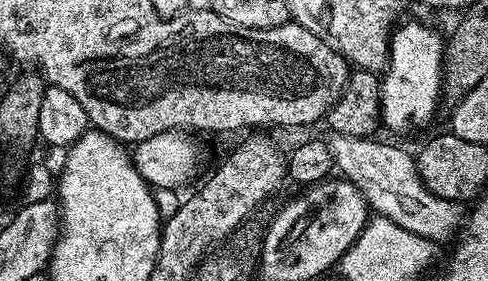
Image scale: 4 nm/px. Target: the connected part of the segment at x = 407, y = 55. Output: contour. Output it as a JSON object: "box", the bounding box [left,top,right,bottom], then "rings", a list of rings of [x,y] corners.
{"box":[381,22,443,124],"rings":[[[417,22],[398,29],[391,38],[387,69],[381,78],[381,113],[384,121],[425,124],[442,95],[443,42]]]}

